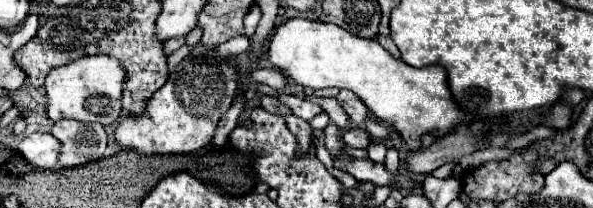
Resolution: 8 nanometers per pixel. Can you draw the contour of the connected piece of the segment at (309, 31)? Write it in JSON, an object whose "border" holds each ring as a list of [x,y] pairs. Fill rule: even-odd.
{"border":[[[308,19],[284,21],[272,35],[268,59],[276,69],[302,87],[350,89],[362,97],[364,105],[378,121],[388,123],[404,139],[420,141],[424,135],[438,139],[450,135],[460,125],[470,125],[476,121],[496,123],[504,117],[498,115],[480,119],[462,111],[452,99],[446,69],[442,65],[428,65],[420,69],[410,67],[404,61],[392,57],[376,39],[362,39],[330,23]]]}

